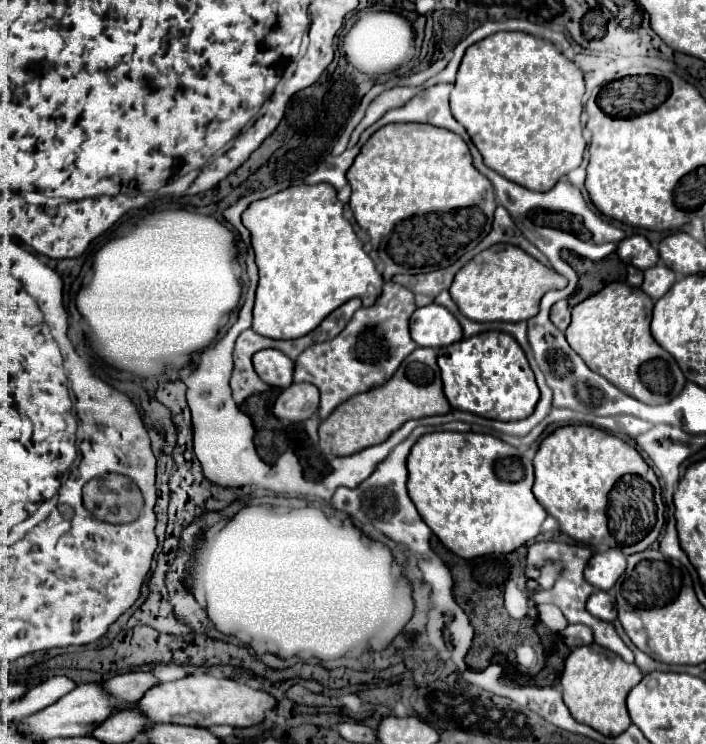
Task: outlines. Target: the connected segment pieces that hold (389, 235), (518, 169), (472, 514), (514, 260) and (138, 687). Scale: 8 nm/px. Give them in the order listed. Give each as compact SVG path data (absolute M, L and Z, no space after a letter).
M391 123L391 125L381 127L379 131L375 131L371 135L371 139L367 141L367 145L363 145L363 149L359 151L359 155L355 157L353 167L347 171L347 181L349 181L349 185L353 189L349 207L353 211L355 221L369 235L371 247L377 251L377 255L383 259L383 253L387 253L391 257L391 261L397 265L399 273L427 273L427 271L435 271L435 269L443 269L447 265L453 265L455 259L459 259L463 253L471 251L491 231L493 213L495 213L495 207L497 207L495 205L493 185L489 183L487 177L483 177L481 173L475 171L465 141L459 135L455 135L455 133L447 131L447 129L433 127L433 125L427 125L427 123Z
M497 33L491 37L485 37L483 41L471 45L471 49L467 49L461 65L459 65L459 73L457 73L457 81L451 93L451 111L453 117L467 129L473 145L479 149L479 153L483 155L483 161L487 167L495 169L499 175L507 177L509 181L515 181L517 185L523 185L525 189L531 191L549 191L555 187L555 183L567 175L569 171L573 171L575 167L581 165L583 159L583 151L585 151L585 139L581 135L581 111L583 111L583 93L585 93L585 85L583 85L583 73L579 71L579 67L569 61L561 51L557 51L557 47L545 39L527 35L527 33Z
M429 433L423 435L407 457L409 497L429 529L441 543L463 559L473 559L491 553L511 553L519 545L529 543L541 533L541 523L547 513L531 493L533 465L517 447L483 433Z
M497 243L479 255L475 255L455 275L451 285L451 299L459 311L475 321L527 321L539 313L539 301L543 293L551 289L563 289L567 279L555 269L541 265L523 249L507 243Z
M125 673L125 675L115 675L109 681L103 681L103 689L115 697L115 701L127 701L135 703L143 697L147 689L157 685L159 681L151 673Z

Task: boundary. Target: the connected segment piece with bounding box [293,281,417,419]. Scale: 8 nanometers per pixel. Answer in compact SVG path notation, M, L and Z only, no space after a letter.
M393 281L383 285L383 293L373 307L355 311L347 327L333 339L307 347L295 361L293 381L313 383L321 391L319 417L325 419L349 397L383 385L399 369L401 361L417 347L409 335L409 317L415 311L413 293Z

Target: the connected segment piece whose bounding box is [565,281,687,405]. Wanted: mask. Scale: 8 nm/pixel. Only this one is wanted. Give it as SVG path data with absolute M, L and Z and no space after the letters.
M615 281L573 307L565 337L589 369L603 375L627 395L643 403L657 405L679 395L687 379L675 359L651 337L651 309L653 301L641 289Z

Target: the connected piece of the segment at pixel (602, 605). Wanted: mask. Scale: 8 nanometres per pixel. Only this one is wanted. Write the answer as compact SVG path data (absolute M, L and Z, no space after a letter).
M595 591L587 599L587 611L601 621L613 621L617 617L615 597L611 597L607 591Z

